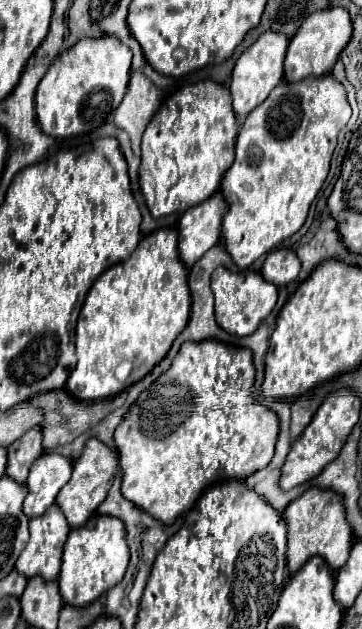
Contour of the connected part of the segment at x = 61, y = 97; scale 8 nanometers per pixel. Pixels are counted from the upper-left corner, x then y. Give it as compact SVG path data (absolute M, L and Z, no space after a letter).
M116 36L86 38L62 52L36 88L36 118L42 132L52 138L68 138L102 126L126 94L130 62L130 48Z

